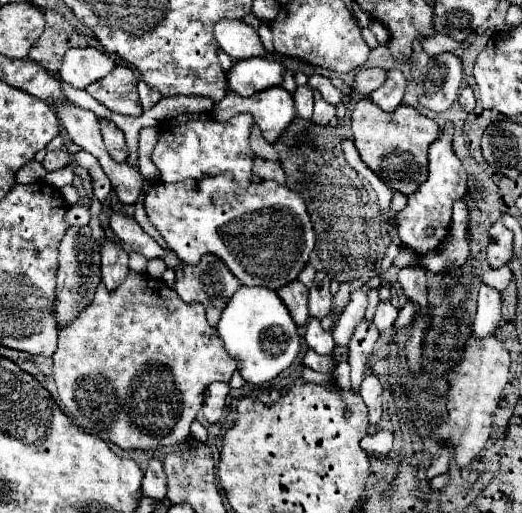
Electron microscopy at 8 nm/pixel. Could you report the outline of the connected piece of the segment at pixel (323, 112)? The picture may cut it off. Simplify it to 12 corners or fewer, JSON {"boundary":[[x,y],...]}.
{"boundary":[[315,91],[311,121],[327,125],[335,117],[335,105]]}

